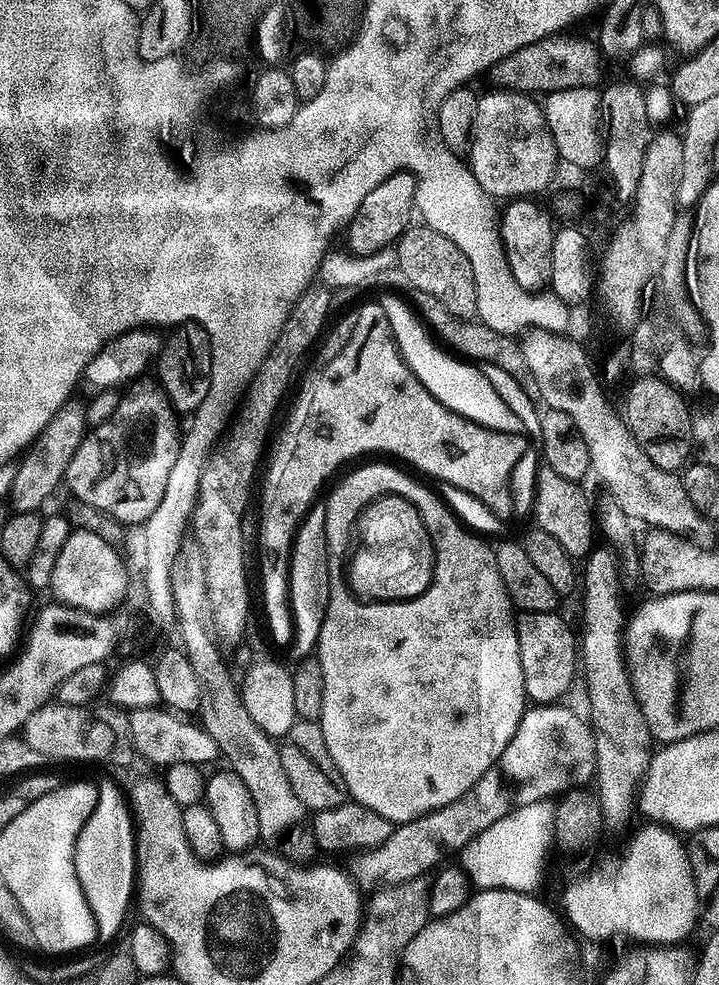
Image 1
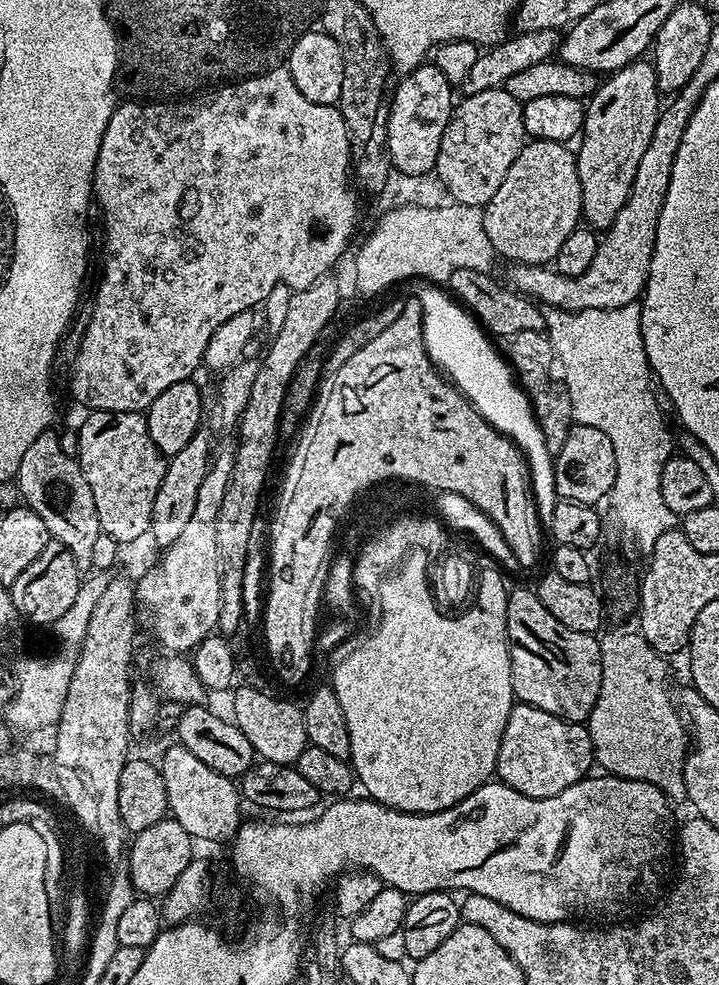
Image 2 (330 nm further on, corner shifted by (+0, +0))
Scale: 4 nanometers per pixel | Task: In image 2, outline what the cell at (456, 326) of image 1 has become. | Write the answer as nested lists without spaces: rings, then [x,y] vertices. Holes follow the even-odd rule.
[[[522,330],[518,334],[499,337],[498,351],[508,361],[520,387],[532,403],[532,413],[542,430],[542,438],[546,438],[548,453],[554,458],[566,443],[566,434],[570,434],[574,421],[570,394],[558,379],[558,361],[552,343],[544,332]]]

